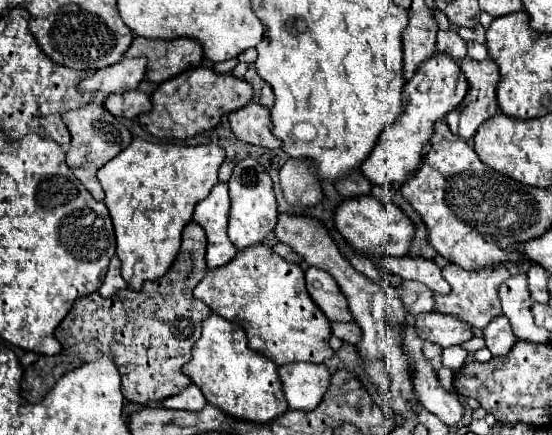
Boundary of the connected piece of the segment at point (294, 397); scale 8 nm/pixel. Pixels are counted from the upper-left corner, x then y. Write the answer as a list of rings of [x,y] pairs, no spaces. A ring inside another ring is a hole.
[[[288,363],[278,367],[290,409],[312,411],[330,387],[330,371],[316,363]]]

